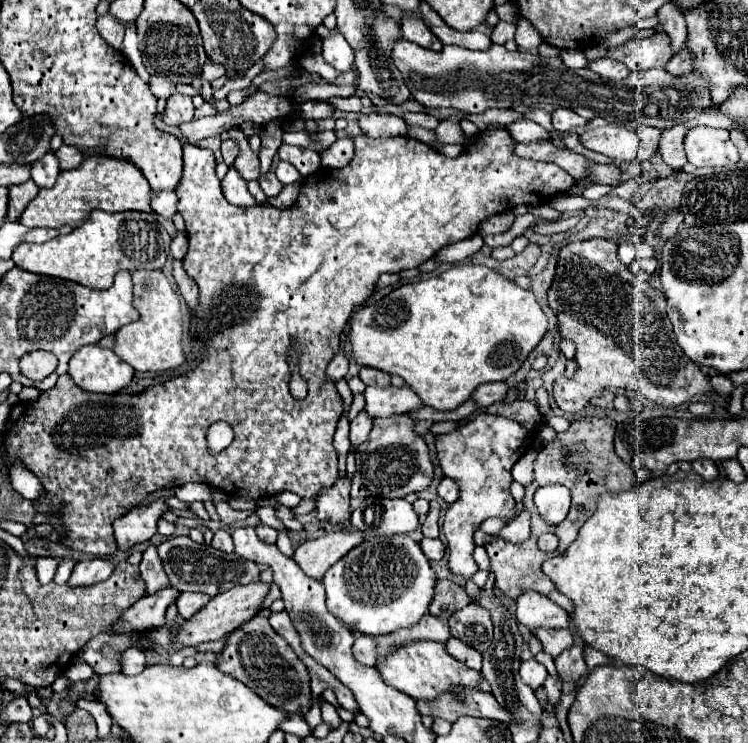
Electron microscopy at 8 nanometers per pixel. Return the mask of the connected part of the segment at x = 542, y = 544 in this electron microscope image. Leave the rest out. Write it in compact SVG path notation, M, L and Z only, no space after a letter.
M543 533L539 537L539 549L541 551L555 551L557 545L559 545L559 539L555 533Z

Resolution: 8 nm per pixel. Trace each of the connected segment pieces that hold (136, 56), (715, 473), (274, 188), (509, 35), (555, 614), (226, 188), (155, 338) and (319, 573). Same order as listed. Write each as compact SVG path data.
M130 23L127 25L125 28L125 37L122 44L122 50L141 79L143 79L145 82L148 82L151 76L149 73L147 73L147 70L143 65L142 55L138 48L138 39L136 33L137 31L135 24Z
M697 459L693 461L693 471L699 473L703 479L715 479L719 477L719 469L715 465L715 461L709 461L709 459Z
M273 171L261 175L261 177L259 177L259 185L261 185L261 189L263 189L263 193L265 193L267 197L275 197L275 195L283 189L283 185L279 183L279 179L275 177Z
M499 21L499 23L493 27L493 33L491 33L491 41L493 41L493 43L503 45L505 41L509 41L509 39L513 39L513 37L515 37L515 23Z
M525 591L517 597L517 619L529 629L537 627L569 627L569 615L545 595Z
M231 165L227 175L221 179L221 187L223 187L223 195L231 205L237 207L253 207L257 205L253 195L247 189L247 181L237 173L237 169Z
M133 271L133 307L139 311L139 321L121 327L115 333L113 351L135 371L165 371L179 367L185 361L181 351L181 307L163 271Z
M329 531L323 537L301 543L295 549L295 563L303 569L305 575L313 579L321 579L325 571L337 563L347 551L357 547L363 541L359 531Z

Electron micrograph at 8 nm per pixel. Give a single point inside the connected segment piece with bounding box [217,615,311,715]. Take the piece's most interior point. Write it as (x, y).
(255, 654)

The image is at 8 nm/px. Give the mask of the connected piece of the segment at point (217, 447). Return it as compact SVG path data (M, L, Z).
M219 421L219 423L211 425L211 429L207 433L207 443L209 443L211 453L223 451L225 447L229 447L231 441L233 441L233 431L231 431L231 427L227 423Z

